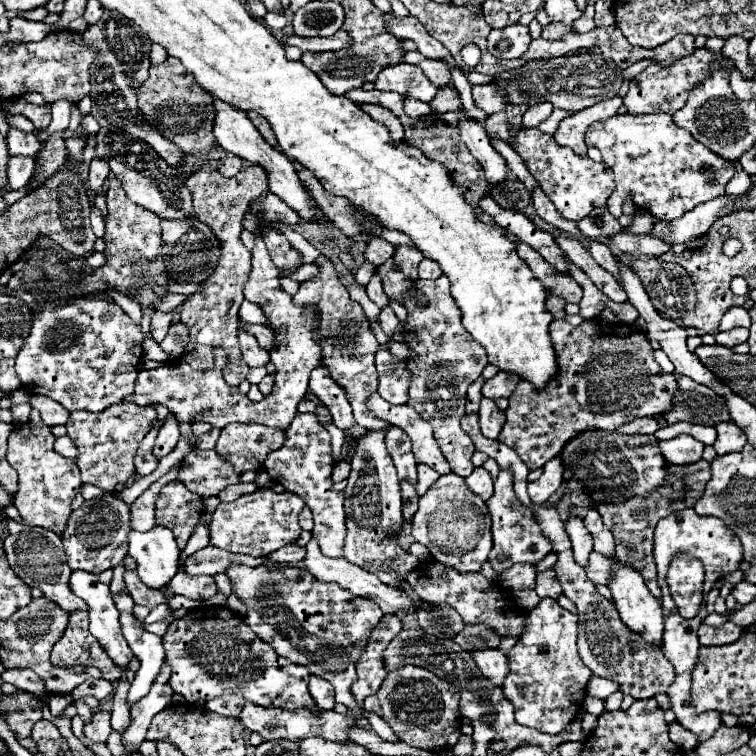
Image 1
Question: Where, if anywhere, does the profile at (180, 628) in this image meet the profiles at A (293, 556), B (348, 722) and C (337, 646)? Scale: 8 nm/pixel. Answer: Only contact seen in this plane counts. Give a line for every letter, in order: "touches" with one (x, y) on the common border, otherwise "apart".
A: apart
B: touches (282, 708)
C: touches (274, 649)

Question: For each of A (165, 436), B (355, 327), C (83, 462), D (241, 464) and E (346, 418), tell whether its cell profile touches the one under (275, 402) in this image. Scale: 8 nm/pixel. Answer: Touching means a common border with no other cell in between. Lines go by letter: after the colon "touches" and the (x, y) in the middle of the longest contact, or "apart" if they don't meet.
A: touches (175, 417)
B: touches (317, 324)
C: touches (138, 404)
D: touches (255, 423)
E: touches (310, 374)

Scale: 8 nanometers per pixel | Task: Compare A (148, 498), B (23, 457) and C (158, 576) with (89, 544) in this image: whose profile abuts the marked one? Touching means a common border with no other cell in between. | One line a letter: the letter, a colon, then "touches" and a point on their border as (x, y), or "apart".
A: touches (130, 516)
B: touches (66, 522)
C: touches (127, 541)

